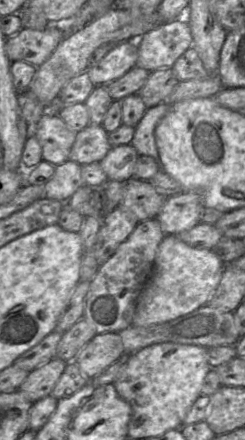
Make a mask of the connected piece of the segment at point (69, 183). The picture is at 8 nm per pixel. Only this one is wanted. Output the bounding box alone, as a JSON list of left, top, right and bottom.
[44,161,84,202]

